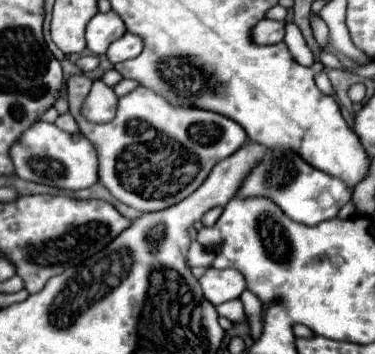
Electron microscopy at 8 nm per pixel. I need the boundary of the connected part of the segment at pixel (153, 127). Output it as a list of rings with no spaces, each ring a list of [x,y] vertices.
[[[84,73],[72,75],[66,83],[68,93],[68,113],[76,119],[80,131],[96,145],[98,159],[100,159],[100,183],[122,203],[138,209],[138,211],[162,211],[168,209],[188,195],[192,195],[202,181],[208,177],[210,169],[230,157],[236,149],[244,145],[244,129],[236,125],[232,119],[224,119],[224,115],[216,115],[212,111],[196,111],[186,107],[172,107],[166,99],[160,99],[160,95],[136,87],[128,95],[118,99],[118,111],[116,117],[110,123],[90,123],[80,115],[80,105],[90,93],[90,77]]]

